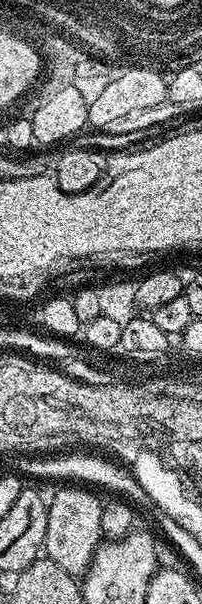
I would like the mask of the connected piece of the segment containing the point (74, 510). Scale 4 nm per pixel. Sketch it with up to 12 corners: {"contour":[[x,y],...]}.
{"contour":[[83,484],[50,495],[43,549],[87,573],[104,541],[104,499]]}

